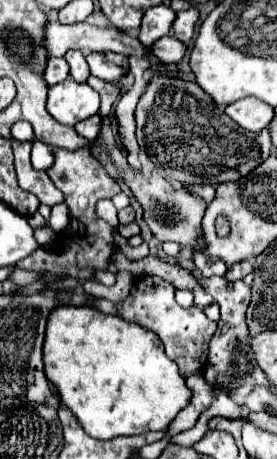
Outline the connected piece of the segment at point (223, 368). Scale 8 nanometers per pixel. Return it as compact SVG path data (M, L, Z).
M200 277L200 283L206 287L206 291L214 297L214 301L220 305L220 321L218 321L218 329L210 341L210 353L208 353L208 361L204 367L204 379L212 389L212 405L210 409L206 409L202 415L206 415L208 419L212 417L226 417L226 419L240 419L242 415L242 407L238 403L234 403L234 399L230 397L230 393L236 389L238 379L246 379L248 373L254 369L254 351L250 351L250 335L248 335L248 325L246 325L246 307L250 303L250 287L244 285L242 281L226 281L224 277L210 277L204 279Z

